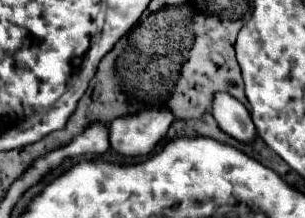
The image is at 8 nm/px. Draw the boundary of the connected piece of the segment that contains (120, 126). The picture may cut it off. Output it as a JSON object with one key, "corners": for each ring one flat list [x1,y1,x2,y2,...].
{"corners":[[151,109,139,115,119,117,109,127,111,151,123,157,149,155,153,147,165,137,173,115,167,109]]}

